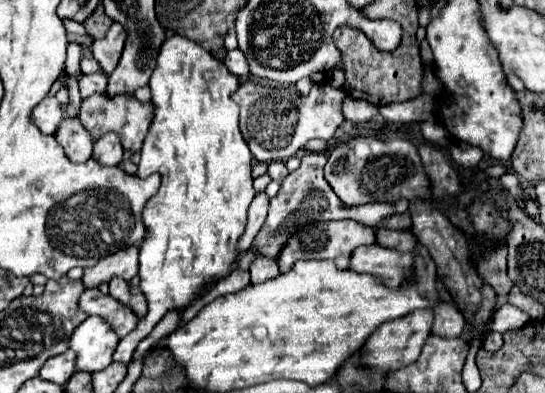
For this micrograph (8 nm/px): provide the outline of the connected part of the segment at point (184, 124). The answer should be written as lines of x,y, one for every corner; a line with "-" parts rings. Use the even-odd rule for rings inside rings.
175,34
161,46
149,86
153,94
151,100
155,104
155,118
141,148
137,176
147,178
151,174
161,174
161,188
153,198
147,200
143,208
143,224
147,234
139,254
139,276
141,290
149,302
149,312
139,318
139,324
131,334
121,338
113,354
113,360
125,364
133,360
137,344
151,334
151,330
167,312
187,308
211,282
219,282
231,274
241,256
237,242
245,232
247,208
255,196
251,178
251,152
239,132
239,106
231,100
231,92
237,90
239,78
231,74
223,62
213,58
203,46
197,46
197,42
189,42
189,38

